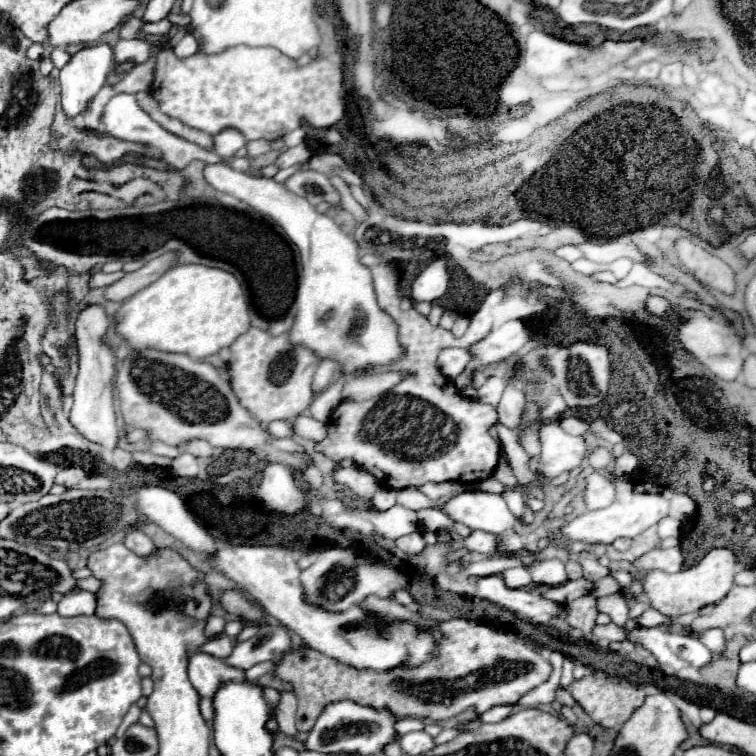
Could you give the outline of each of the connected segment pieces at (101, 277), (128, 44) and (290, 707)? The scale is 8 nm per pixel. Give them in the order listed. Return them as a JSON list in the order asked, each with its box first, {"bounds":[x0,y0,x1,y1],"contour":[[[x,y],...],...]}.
[{"bounds":[90,271,124,287],"contour":[[[118,271],[118,273],[112,273],[112,275],[106,275],[106,273],[92,273],[90,285],[92,285],[92,287],[108,287],[108,285],[112,285],[114,281],[118,281],[122,275],[124,275],[124,271]]]},{"bounds":[114,39,150,63],"contour":[[[120,39],[118,45],[114,47],[114,57],[118,61],[144,63],[146,59],[150,59],[150,53],[146,53],[144,41],[126,41],[126,39]]]},{"bounds":[276,691,296,735],"contour":[[[284,691],[276,709],[278,725],[284,735],[296,735],[296,695],[292,691]]]}]

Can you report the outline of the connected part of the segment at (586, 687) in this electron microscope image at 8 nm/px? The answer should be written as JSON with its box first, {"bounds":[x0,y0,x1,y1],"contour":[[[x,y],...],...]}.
{"bounds":[570,673,646,729],"contour":[[[594,673],[582,677],[580,681],[574,681],[570,693],[580,703],[580,707],[590,715],[590,719],[606,729],[618,729],[646,699],[646,691],[642,685],[630,685],[628,681],[610,679],[604,677],[604,673]]]}

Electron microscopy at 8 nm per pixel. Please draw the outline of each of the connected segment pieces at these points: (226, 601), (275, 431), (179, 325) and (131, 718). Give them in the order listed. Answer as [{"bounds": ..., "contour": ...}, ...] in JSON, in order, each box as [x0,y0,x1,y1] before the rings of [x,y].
[{"bounds":[222,591,262,623],"contour":[[[226,591],[222,597],[222,605],[228,613],[244,617],[248,623],[258,623],[262,619],[260,609],[254,603],[246,601],[238,591]]]},{"bounds":[268,421,292,437],"contour":[[[274,421],[268,425],[268,431],[274,435],[274,437],[290,437],[292,435],[292,427],[284,421]]]},{"bounds":[116,265,248,359],"contour":[[[200,265],[168,269],[158,281],[128,297],[116,311],[116,335],[130,351],[156,349],[204,359],[230,347],[248,329],[248,295],[244,295],[240,281],[228,271]]]},{"bounds":[116,705,140,737],"contour":[[[132,705],[132,707],[128,709],[128,713],[126,713],[126,717],[124,717],[124,721],[122,721],[122,725],[120,725],[120,729],[118,729],[116,737],[124,735],[124,731],[126,731],[132,723],[136,723],[138,719],[140,719],[140,707],[138,707],[138,705]]]}]

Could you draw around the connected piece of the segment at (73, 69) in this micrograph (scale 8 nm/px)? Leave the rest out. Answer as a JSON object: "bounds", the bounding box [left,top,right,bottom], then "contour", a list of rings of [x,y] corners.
{"bounds":[60,43,112,117],"contour":[[[102,43],[72,55],[70,63],[60,69],[62,111],[66,117],[78,117],[106,83],[112,67],[112,47]]]}

